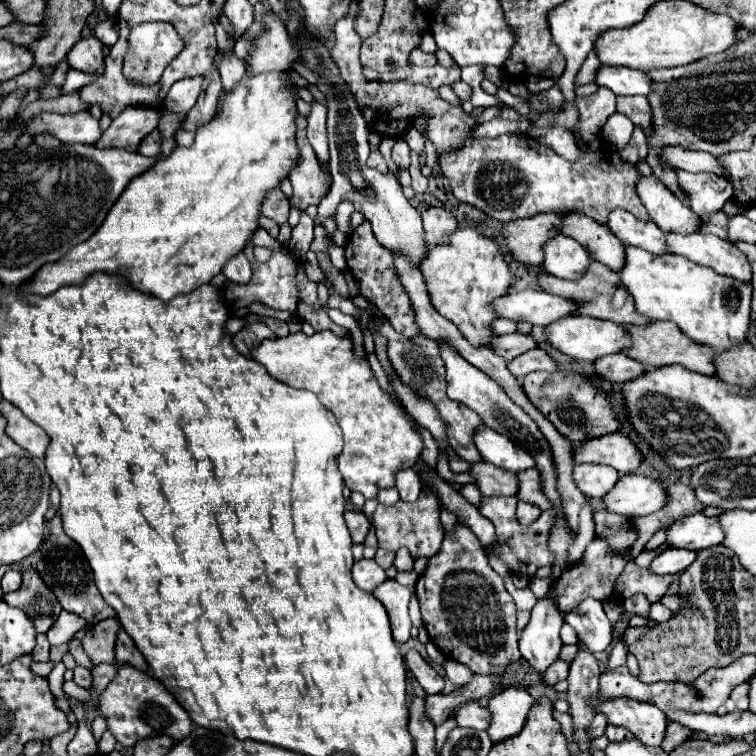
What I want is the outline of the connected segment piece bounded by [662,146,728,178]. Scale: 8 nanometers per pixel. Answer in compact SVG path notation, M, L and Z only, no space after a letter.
M674 146L674 148L666 148L662 152L662 160L672 168L680 168L680 170L688 170L688 172L712 172L716 176L724 176L728 178L728 170L724 172L720 166L720 162L708 154L708 152L690 152L690 150L684 150L680 146Z

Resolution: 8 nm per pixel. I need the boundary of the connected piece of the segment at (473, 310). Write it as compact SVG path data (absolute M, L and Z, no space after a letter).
M458 228L450 234L450 244L440 244L428 250L426 260L422 262L422 274L434 308L454 322L468 342L490 348L492 338L496 336L492 334L492 322L498 320L496 310L492 310L492 300L508 294L512 284L510 266L500 246L472 228Z

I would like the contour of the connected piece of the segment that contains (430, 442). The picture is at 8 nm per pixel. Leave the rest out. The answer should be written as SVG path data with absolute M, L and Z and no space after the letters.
M420 428L420 434L422 434L422 438L424 438L424 450L422 450L422 454L420 454L420 460L422 460L430 470L434 470L434 472L436 472L438 446L436 446L436 442L434 442L434 438L432 438L432 434L430 434L428 430Z

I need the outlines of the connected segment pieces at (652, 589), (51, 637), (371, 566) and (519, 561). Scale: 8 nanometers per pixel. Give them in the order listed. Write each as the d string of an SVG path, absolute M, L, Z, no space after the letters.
M628 560L624 570L614 582L614 600L626 600L636 594L644 594L650 604L660 602L660 598L668 592L674 576L658 576L652 574L648 568L638 568L634 560Z
M66 610L60 614L58 622L48 630L48 642L52 646L60 646L60 644L66 644L70 638L74 638L74 634L78 630L84 630L84 628L90 628L90 624L74 614L68 614Z
M362 558L360 562L354 564L352 578L354 578L358 588L362 588L366 592L374 592L374 588L380 586L380 582L386 580L386 572L374 560Z
M500 496L500 498L482 498L480 514L486 516L494 524L498 544L492 546L492 552L508 566L508 570L512 574L532 578L538 568L552 564L552 554L548 554L548 546L546 546L548 544L548 530L552 530L552 510L542 512L542 516L534 524L522 526L516 520L516 498L514 496Z

